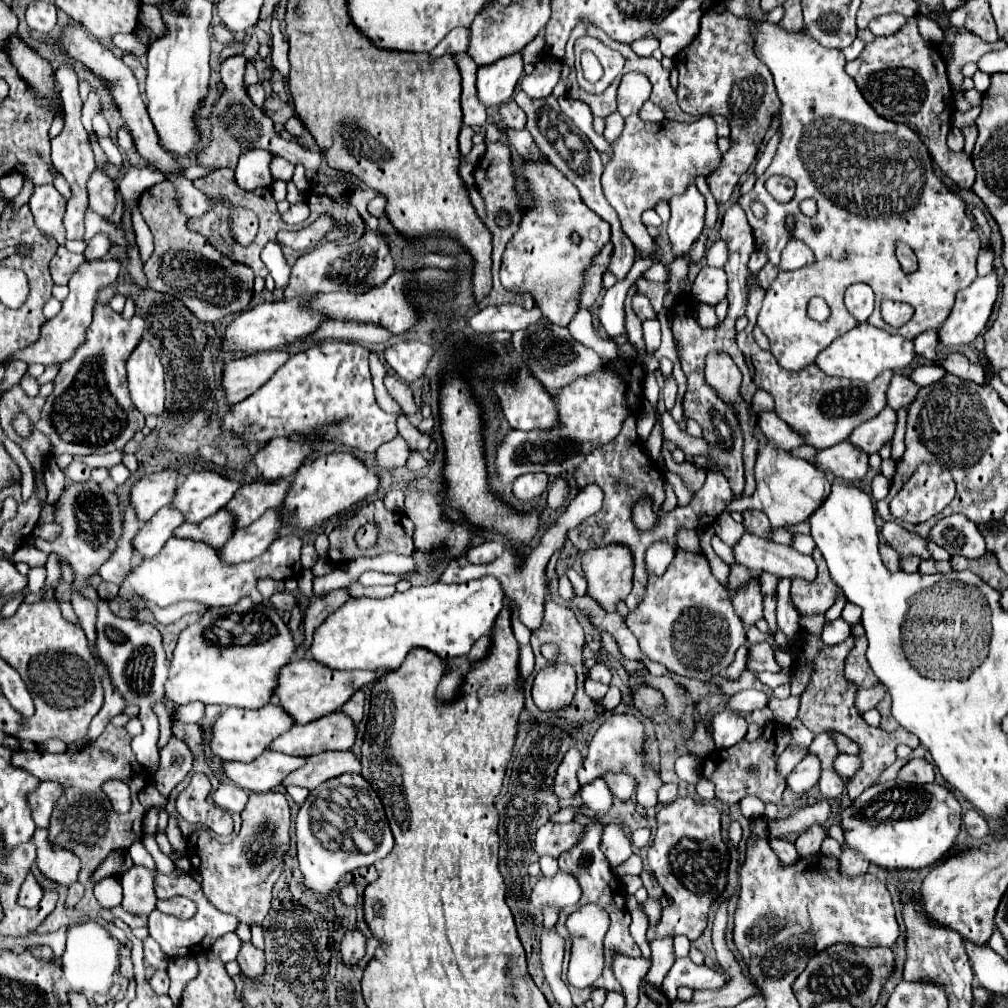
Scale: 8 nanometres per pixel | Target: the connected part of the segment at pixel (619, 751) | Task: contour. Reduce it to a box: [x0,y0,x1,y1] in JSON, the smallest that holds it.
[578,714,662,808]

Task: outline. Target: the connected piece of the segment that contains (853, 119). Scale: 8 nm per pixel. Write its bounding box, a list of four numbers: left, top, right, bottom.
[740,18,980,370]

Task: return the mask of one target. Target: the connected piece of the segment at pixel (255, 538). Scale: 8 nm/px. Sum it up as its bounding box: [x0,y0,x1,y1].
[220,510,282,566]

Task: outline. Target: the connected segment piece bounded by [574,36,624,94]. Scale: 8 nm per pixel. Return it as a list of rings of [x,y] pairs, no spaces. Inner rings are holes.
[[[588,36],[578,38],[574,45],[574,53],[574,66],[576,72],[578,72],[578,84],[580,84],[580,88],[584,88],[586,92],[592,92],[592,94],[602,94],[602,92],[614,82],[614,78],[622,72],[622,68],[624,68],[624,58],[622,58],[616,50],[610,50],[608,46],[604,46],[604,44],[602,44],[600,40],[596,40],[596,38],[588,38]],[[584,50],[594,52],[594,54],[598,56],[602,68],[604,68],[604,74],[602,74],[602,78],[600,78],[598,82],[588,82],[588,80],[582,76],[582,70],[580,70],[580,54],[582,54]]]

